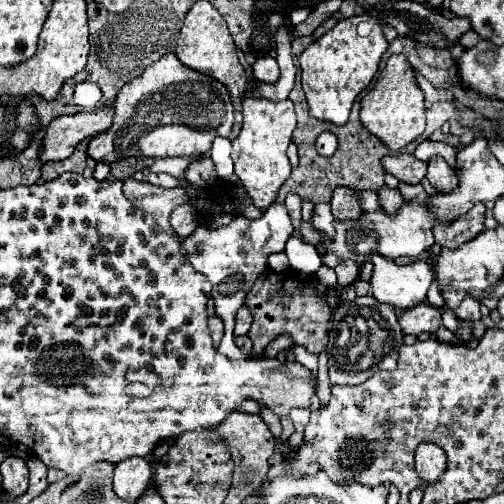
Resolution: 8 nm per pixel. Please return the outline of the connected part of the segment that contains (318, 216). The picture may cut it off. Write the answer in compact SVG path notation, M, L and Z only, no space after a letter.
M330 204L314 206L312 226L314 226L316 230L326 232L326 234L332 234L332 232L334 232L334 216L332 216L332 212L330 212Z

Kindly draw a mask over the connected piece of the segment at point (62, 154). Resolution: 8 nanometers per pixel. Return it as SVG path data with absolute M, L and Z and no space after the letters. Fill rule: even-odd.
M114 102L92 112L78 112L58 116L48 124L48 132L42 146L42 162L56 162L68 158L78 142L92 138L104 130L114 120Z

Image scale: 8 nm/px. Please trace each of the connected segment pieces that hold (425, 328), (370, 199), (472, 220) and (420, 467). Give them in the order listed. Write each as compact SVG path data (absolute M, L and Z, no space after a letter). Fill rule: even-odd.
M428 302L420 304L420 306L414 306L412 310L404 310L404 314L398 316L398 322L400 322L400 328L404 330L404 334L422 334L422 332L430 332L434 334L442 322L440 318L440 310L430 306Z
M360 192L358 194L358 202L360 202L360 206L362 206L364 212L374 212L374 210L380 208L376 192Z
M482 202L474 205L474 208L458 218L452 224L436 224L434 238L442 248L458 248L466 244L468 240L476 238L484 230L484 218L486 207Z
M436 444L416 448L416 472L426 482L436 482L446 472L446 454Z

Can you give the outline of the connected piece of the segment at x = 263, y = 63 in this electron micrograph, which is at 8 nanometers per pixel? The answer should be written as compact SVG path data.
M270 56L258 58L252 68L254 68L254 78L258 82L264 82L264 84L276 84L276 80L280 76L280 70L278 70L276 60L270 58Z

